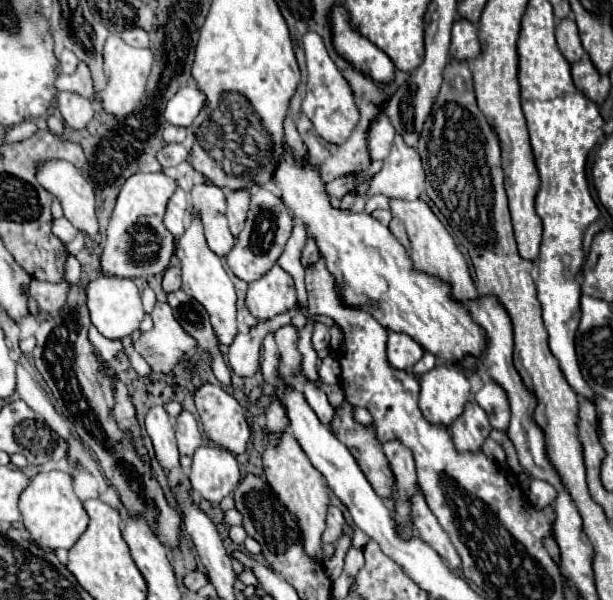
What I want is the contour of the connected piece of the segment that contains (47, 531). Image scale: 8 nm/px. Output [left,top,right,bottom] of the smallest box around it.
[19,471,89,549]

